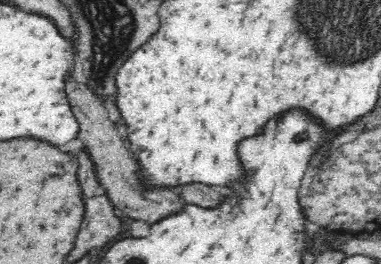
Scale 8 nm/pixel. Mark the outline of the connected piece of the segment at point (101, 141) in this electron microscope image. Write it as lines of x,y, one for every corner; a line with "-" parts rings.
66,68
62,76
67,102
71,114
79,125
76,139
82,142
82,148
77,152
86,154
91,165
95,169
95,177
102,188
106,190
106,196
116,209
123,210
124,214
132,219
138,219
152,226
157,222
164,221
172,214
184,212
187,202
178,193
170,189
162,189
160,192
141,192
135,186
136,159
124,139
121,122
112,122
108,108
104,106
104,96
96,87
89,83
78,83
71,75
72,69

